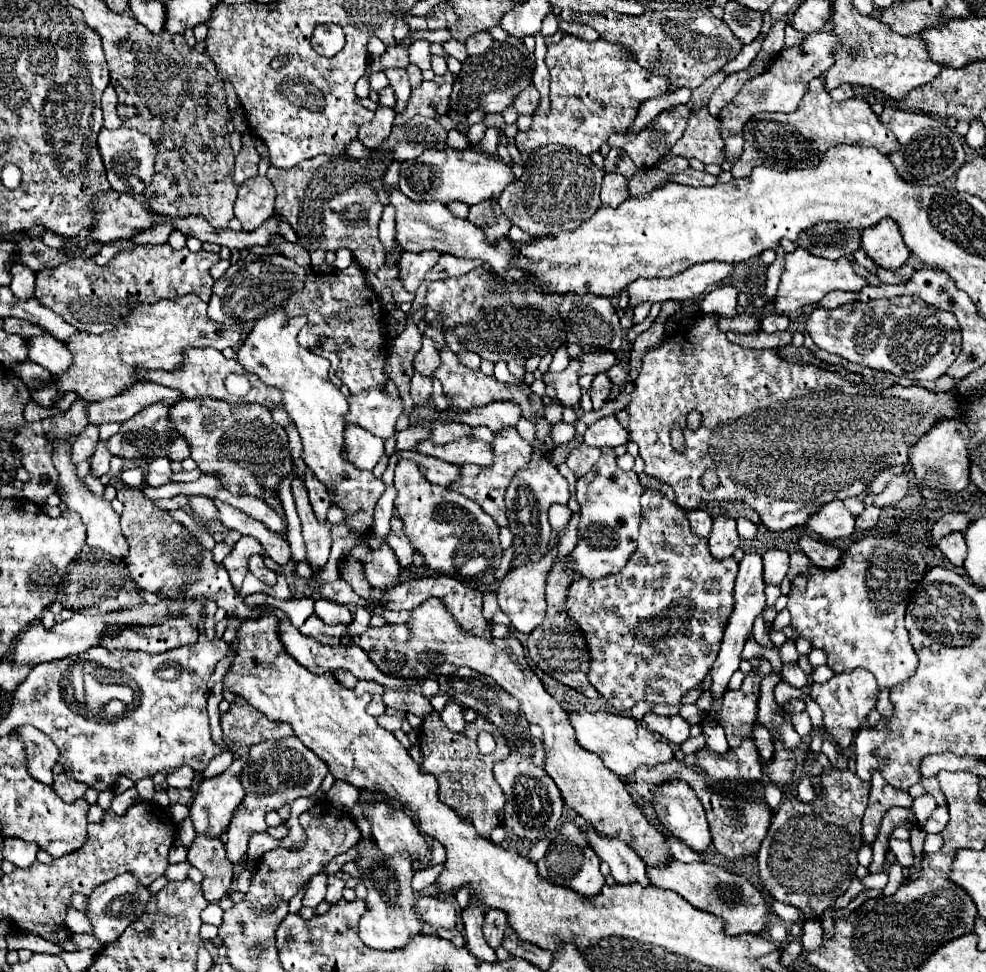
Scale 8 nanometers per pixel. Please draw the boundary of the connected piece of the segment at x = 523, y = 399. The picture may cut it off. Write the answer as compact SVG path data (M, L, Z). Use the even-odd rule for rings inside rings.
M446 346L440 350L440 358L442 358L442 362L440 362L438 370L434 372L434 378L438 378L438 380L442 382L442 390L444 390L446 398L448 398L448 404L450 404L450 408L452 408L454 414L456 414L456 412L468 412L470 408L486 406L486 404L490 404L490 402L508 400L508 402L516 402L516 404L522 408L524 416L530 418L530 416L536 414L536 410L540 410L540 408L544 406L542 398L536 396L534 392L526 394L526 392L524 392L520 386L516 386L516 384L498 382L494 376L486 376L486 374L482 374L480 370L472 370L472 368L464 366L464 364L458 360L458 356L456 356L450 348L446 348Z

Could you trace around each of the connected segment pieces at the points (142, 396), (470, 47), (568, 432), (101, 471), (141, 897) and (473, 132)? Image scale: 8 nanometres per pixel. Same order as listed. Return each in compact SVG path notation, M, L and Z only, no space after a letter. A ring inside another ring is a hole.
M140 382L140 386L132 386L132 390L126 390L124 394L118 394L114 398L102 402L86 402L84 408L88 422L100 426L104 422L124 422L152 402L164 400L176 404L176 400L180 398L182 394L174 388L166 388L154 382Z
M480 32L480 34L474 34L466 40L466 50L468 50L468 54L474 56L474 54L486 52L492 44L494 44L494 38L488 32Z
M558 422L550 428L550 440L554 446L560 446L560 444L568 444L572 438L574 438L576 430L572 424L566 424L566 422Z
M100 440L100 442L98 442L98 448L96 448L96 454L92 454L92 458L90 458L90 462L92 462L90 474L94 474L96 478L108 474L108 470L110 470L110 460L112 460L112 454L110 454L110 450L106 448L106 440Z
M132 872L130 874L120 874L110 882L104 882L100 888L96 888L90 898L88 898L88 910L90 910L90 924L94 926L94 934L100 942L108 944L108 942L116 942L116 938L120 938L120 934L140 918L140 914L144 914L148 900L154 894L150 892L148 886L144 886Z
M482 122L474 124L474 126L468 130L468 134L466 134L466 136L468 136L468 144L470 144L470 146L480 144L480 140L484 138L484 130L486 130L486 128L484 128L484 124L482 124Z

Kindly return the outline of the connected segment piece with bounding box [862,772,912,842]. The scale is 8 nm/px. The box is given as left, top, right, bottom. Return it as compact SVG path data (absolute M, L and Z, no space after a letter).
M876 772L872 774L870 785L869 803L862 818L864 842L874 842L880 822L890 808L894 808L894 806L910 808L912 806L912 798L908 792L892 790L892 786L888 786L884 778L880 778L880 774L876 774Z

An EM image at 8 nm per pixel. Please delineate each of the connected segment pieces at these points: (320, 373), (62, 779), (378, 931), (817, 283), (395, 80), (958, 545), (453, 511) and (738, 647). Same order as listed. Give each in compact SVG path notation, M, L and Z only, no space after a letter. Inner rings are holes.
M278 308L274 314L266 314L262 318L256 320L252 332L248 334L248 338L244 340L244 344L238 350L238 362L248 370L260 376L262 382L268 382L270 386L276 386L282 390L282 404L286 408L286 412L290 414L290 418L294 420L300 436L302 436L302 444L304 444L304 452L302 458L306 462L306 466L314 472L314 476L330 490L334 490L336 496L336 506L340 510L344 510L344 522L348 524L348 528L352 532L362 532L368 534L374 526L374 504L378 502L378 498L384 492L384 482L380 478L374 476L374 472L370 470L360 470L356 468L352 462L348 462L344 458L344 430L346 430L346 414L348 414L348 400L346 396L340 392L340 388L336 388L330 380L328 380L328 368L330 362L312 354L310 350L302 348L296 340L300 328L306 324L304 316L298 318L286 318L284 310Z
M66 774L54 776L54 784L52 784L52 788L60 794L60 798L62 798L64 802L74 802L76 798L84 796L84 792L88 790L88 786L76 782L76 780L72 780L72 778L68 778Z
M372 840L360 842L358 850L360 850L360 860L356 864L362 870L360 878L368 888L366 912L360 918L360 928L358 928L360 940L374 950L404 948L414 934L424 932L424 922L416 912L416 902L420 894L414 892L410 886L414 876L412 862L410 858L404 858L404 854L396 854L396 858L384 858Z
M800 248L796 252L786 254L786 268L782 272L782 280L780 280L776 298L774 298L776 312L778 314L792 314L794 310L802 308L802 306L816 304L832 290L846 290L846 292L862 290L868 282L866 282L866 278L862 278L854 272L852 262L854 262L854 256L844 256L840 260L826 260L826 258L812 256Z
M386 68L384 74L388 76L390 80L390 86L396 94L396 106L394 106L394 112L396 114L402 114L406 104L408 104L408 98L410 98L410 84L408 84L408 76L406 76L406 70L402 68Z
M952 532L952 534L944 536L944 538L940 538L938 548L942 550L942 554L954 566L962 566L964 558L966 558L966 542L964 542L964 536L960 532Z
M402 458L396 464L394 486L398 490L394 506L404 520L404 532L412 542L414 550L422 552L426 566L438 574L460 578L460 582L470 588L496 588L494 570L500 564L504 552L498 538L500 528L476 502L464 498L454 490L440 490L440 486L432 486L428 480L424 480L412 460ZM474 560L482 560L486 568L472 566Z
M746 552L742 562L740 562L740 572L736 576L736 586L734 586L734 612L728 618L728 626L722 638L722 648L718 652L718 658L710 670L712 674L712 692L714 692L714 704L710 708L718 710L720 708L720 696L722 692L728 688L728 680L730 676L738 670L740 664L740 652L748 640L748 634L752 632L754 620L762 614L762 610L766 608L766 594L764 594L764 572L762 572L762 556L758 552Z

